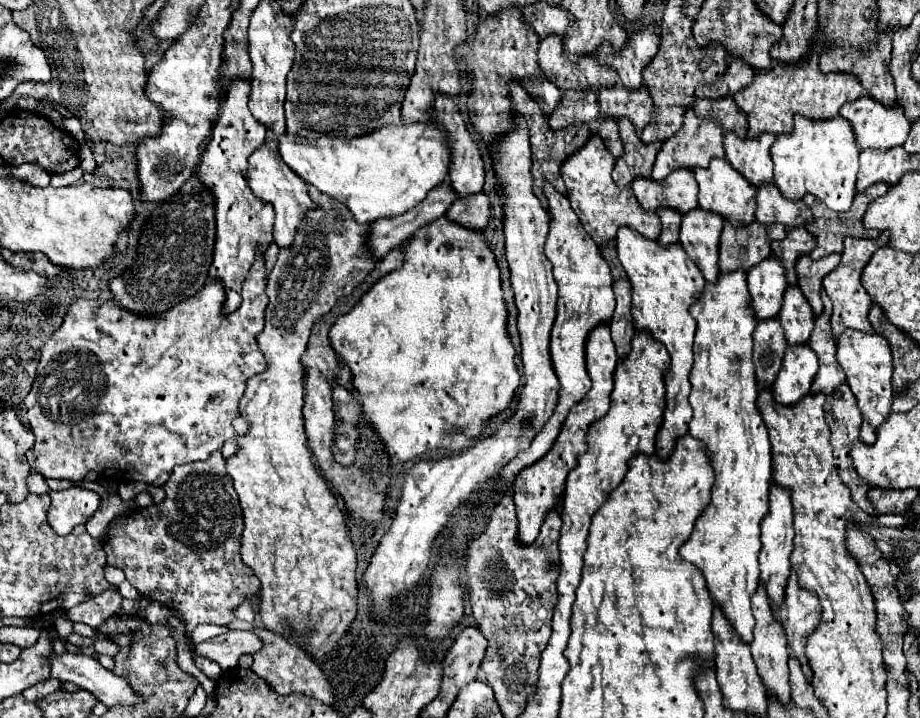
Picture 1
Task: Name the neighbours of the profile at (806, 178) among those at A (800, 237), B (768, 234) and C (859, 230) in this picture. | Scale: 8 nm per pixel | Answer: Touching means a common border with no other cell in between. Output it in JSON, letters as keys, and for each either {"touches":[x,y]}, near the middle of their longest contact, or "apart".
{"A":"apart","B":"apart","C":{"touches":[827,206]}}

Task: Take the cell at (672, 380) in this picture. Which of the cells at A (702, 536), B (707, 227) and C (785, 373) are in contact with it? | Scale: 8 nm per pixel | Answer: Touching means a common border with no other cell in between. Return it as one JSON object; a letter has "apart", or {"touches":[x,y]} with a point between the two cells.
{"A":{"touches":[693,358]},"B":{"touches":[691,260]},"C":"apart"}

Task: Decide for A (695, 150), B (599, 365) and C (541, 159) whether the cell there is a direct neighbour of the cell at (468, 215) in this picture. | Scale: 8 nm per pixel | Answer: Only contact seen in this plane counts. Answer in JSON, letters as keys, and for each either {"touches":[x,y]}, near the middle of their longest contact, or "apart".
{"A":"apart","B":"apart","C":"apart"}

